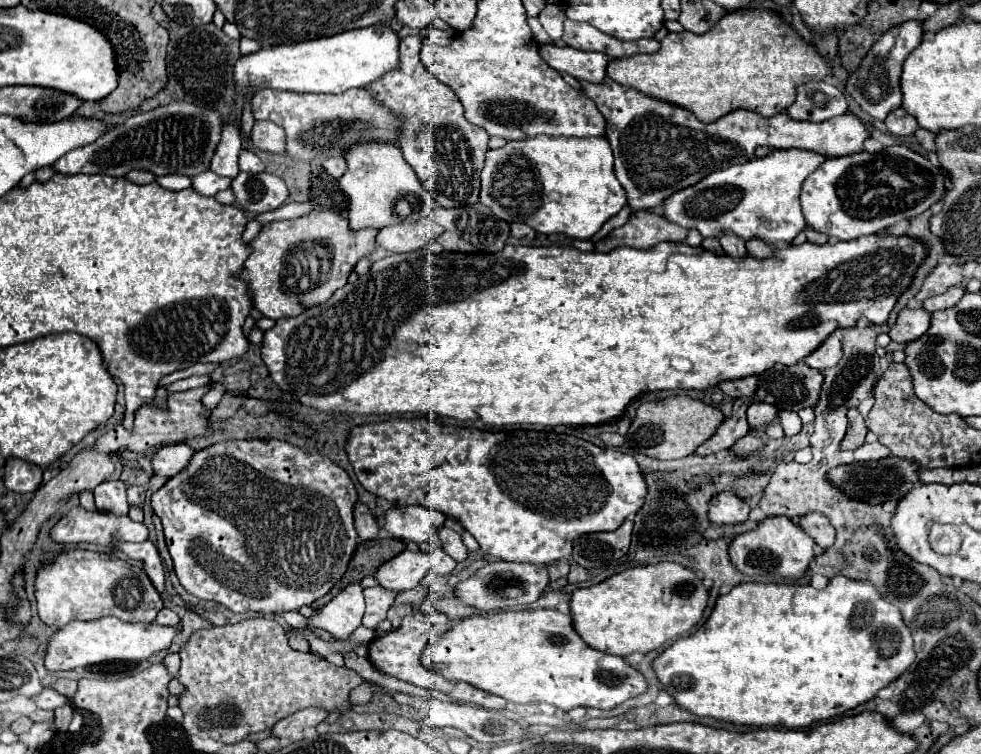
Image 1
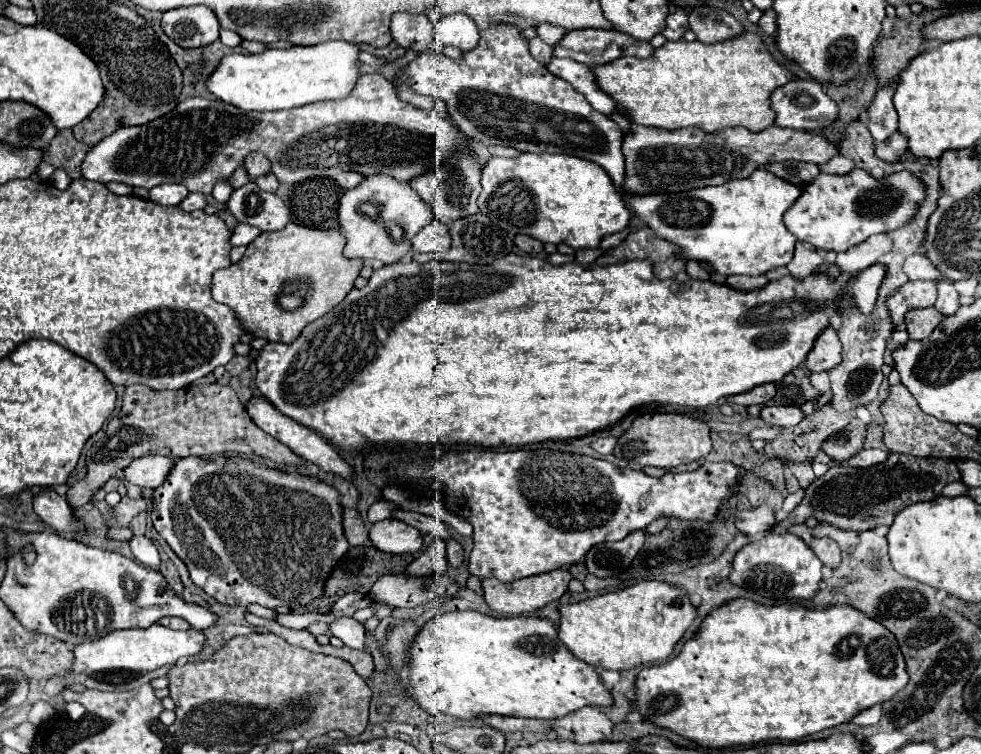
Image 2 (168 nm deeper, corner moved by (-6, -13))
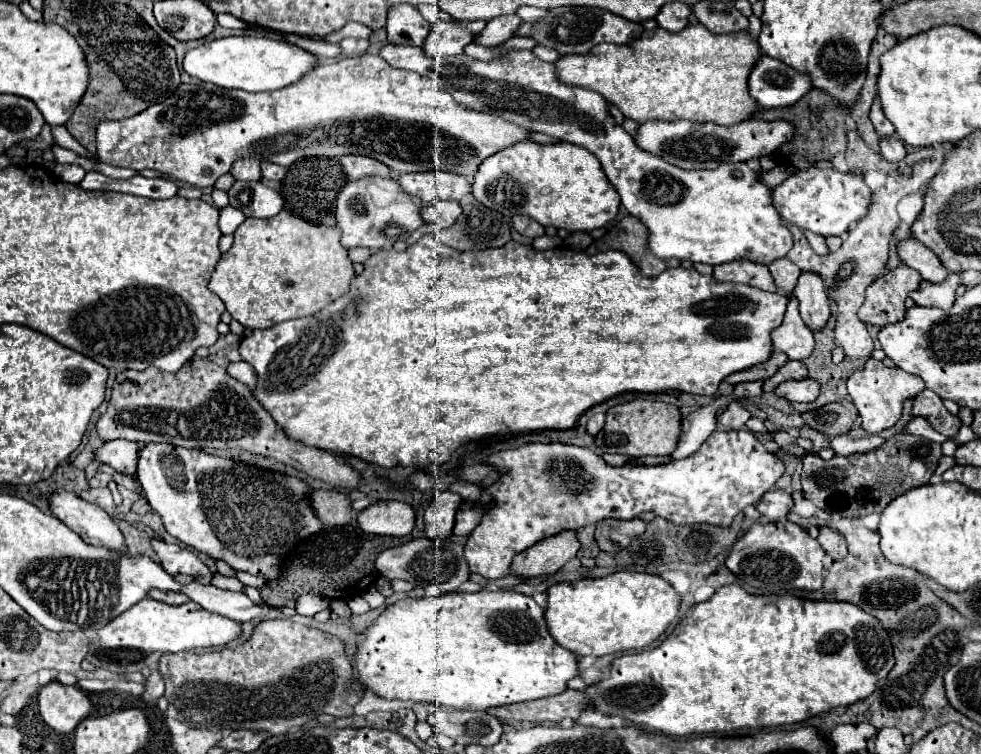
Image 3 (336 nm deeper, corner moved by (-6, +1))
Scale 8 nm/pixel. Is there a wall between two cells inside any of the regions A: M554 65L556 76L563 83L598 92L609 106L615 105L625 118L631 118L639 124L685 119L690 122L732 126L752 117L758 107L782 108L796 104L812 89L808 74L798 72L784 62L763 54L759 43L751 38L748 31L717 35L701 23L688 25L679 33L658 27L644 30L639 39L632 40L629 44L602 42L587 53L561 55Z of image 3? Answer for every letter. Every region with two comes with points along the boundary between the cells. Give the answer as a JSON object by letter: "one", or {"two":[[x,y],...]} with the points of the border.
{"A":{"two":[[762,53],[754,61],[753,67],[746,79],[748,92],[758,106]]}}

